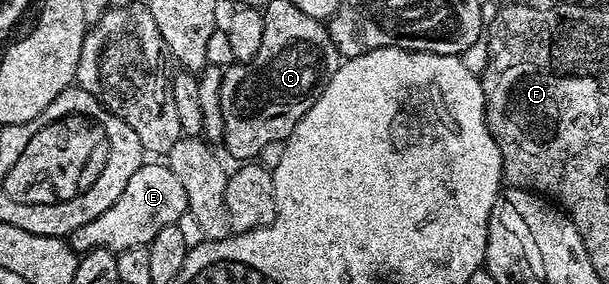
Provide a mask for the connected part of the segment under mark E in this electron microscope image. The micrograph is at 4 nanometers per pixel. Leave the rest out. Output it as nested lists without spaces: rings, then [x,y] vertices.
[[[146,161],[135,174],[131,181],[127,181],[127,189],[104,213],[99,213],[95,221],[87,221],[87,225],[79,225],[67,237],[67,242],[74,251],[84,253],[95,249],[107,249],[114,253],[126,251],[132,247],[148,247],[149,243],[159,233],[159,229],[180,224],[186,218],[189,206],[187,193],[183,193],[183,185],[175,173],[164,162]]]

